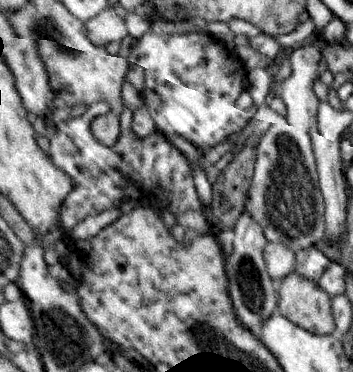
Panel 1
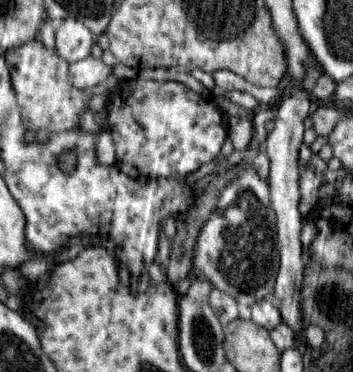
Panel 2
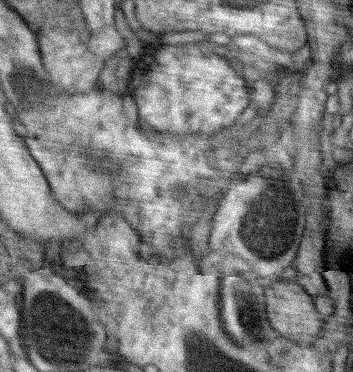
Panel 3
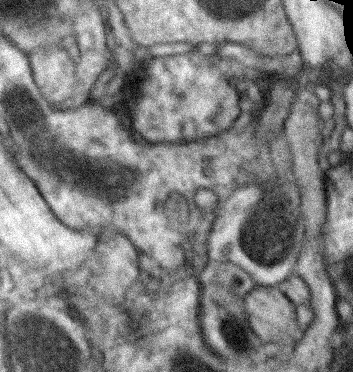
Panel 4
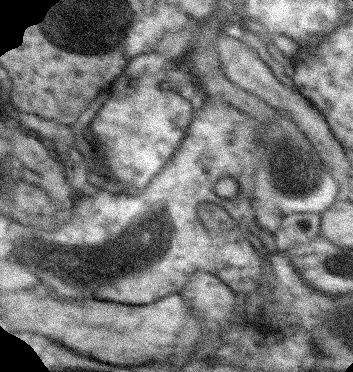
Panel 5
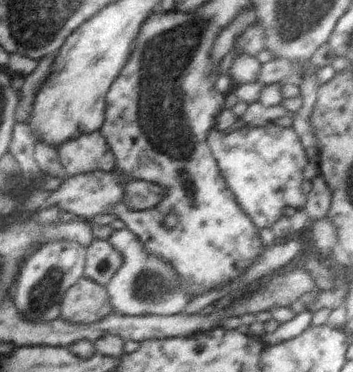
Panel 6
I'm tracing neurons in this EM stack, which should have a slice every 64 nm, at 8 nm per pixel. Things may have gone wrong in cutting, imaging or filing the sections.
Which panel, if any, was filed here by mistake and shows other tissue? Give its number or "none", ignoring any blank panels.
none

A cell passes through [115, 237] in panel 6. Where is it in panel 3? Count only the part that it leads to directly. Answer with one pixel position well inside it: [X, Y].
[264, 217]

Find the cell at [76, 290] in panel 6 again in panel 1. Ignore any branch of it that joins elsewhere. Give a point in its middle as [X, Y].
[303, 301]

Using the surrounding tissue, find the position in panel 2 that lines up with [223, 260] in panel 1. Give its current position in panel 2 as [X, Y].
[174, 301]

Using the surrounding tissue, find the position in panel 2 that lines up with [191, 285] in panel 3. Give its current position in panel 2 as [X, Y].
[147, 321]

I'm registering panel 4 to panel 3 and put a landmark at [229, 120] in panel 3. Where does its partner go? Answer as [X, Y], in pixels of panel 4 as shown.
[223, 129]

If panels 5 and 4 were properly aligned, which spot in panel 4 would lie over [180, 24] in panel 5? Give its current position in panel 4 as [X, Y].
[288, 51]

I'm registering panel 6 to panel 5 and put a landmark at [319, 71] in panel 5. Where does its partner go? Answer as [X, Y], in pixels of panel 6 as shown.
[231, 355]

